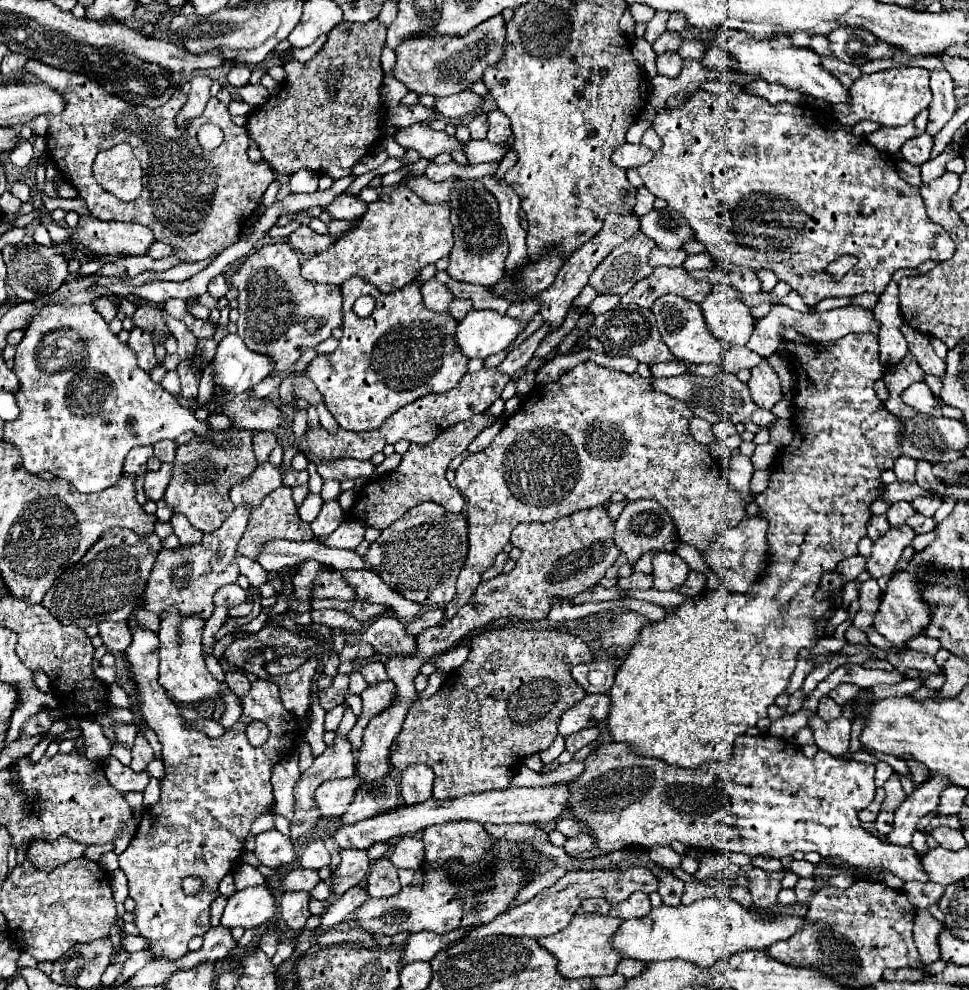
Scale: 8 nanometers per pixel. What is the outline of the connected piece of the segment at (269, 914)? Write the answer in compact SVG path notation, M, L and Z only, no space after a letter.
M261 884L235 892L225 906L221 924L227 928L255 928L261 924L269 924L275 912L275 892L269 884Z

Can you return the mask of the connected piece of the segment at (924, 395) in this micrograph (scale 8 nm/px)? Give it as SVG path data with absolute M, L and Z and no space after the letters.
M915 382L911 384L905 392L903 392L903 402L913 406L915 410L919 410L921 414L929 414L929 416L943 416L939 404L935 402L929 386L925 382Z

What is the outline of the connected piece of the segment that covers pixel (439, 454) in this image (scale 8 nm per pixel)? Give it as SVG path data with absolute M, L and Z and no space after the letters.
M477 414L465 422L457 422L451 428L447 428L445 432L439 432L439 436L429 442L429 444L411 444L411 448L407 450L407 454L403 454L403 460L399 464L397 470L393 472L385 472L373 480L369 480L367 484L361 486L361 492L357 492L357 500L353 504L353 508L349 510L349 518L357 518L357 522L361 522L365 528L377 528L383 530L389 524L393 524L395 520L399 520L409 508L433 500L437 504L441 504L445 510L449 512L459 512L463 510L463 498L459 496L459 490L453 488L447 480L445 480L445 472L449 468L449 462L459 456L461 452L467 450L467 446L477 438L479 432L483 432L485 428L489 428L493 422L503 420L505 414L499 416L485 416L485 414Z

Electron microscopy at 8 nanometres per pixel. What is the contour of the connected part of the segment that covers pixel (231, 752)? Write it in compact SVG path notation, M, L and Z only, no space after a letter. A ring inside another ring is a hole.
M131 614L127 620L131 628L133 642L125 650L127 660L127 674L137 686L137 700L141 714L145 722L155 730L159 742L163 744L163 764L165 764L165 778L161 782L161 802L149 810L143 812L143 820L139 824L139 830L135 838L131 840L129 848L119 856L119 866L125 872L129 880L129 896L135 900L135 926L139 928L139 934L147 940L147 948L155 958L163 958L169 962L179 960L189 952L187 942L193 936L203 936L211 924L209 924L209 906L219 896L219 882L223 876L231 874L237 864L241 862L243 844L251 830L251 824L257 820L257 816L269 812L273 802L273 788L271 788L271 770L273 766L287 754L295 750L295 726L299 724L291 712L287 712L279 698L279 688L273 682L267 680L255 680L251 684L251 690L245 698L241 698L241 718L225 730L221 738L209 738L201 730L193 730L183 722L179 716L177 704L169 700L165 690L159 686L159 638L157 632L145 630L139 626L137 616ZM259 720L267 724L269 728L269 740L255 748L247 744L245 730L247 726ZM193 876L201 880L201 890L197 894L185 894L181 888L181 880Z

